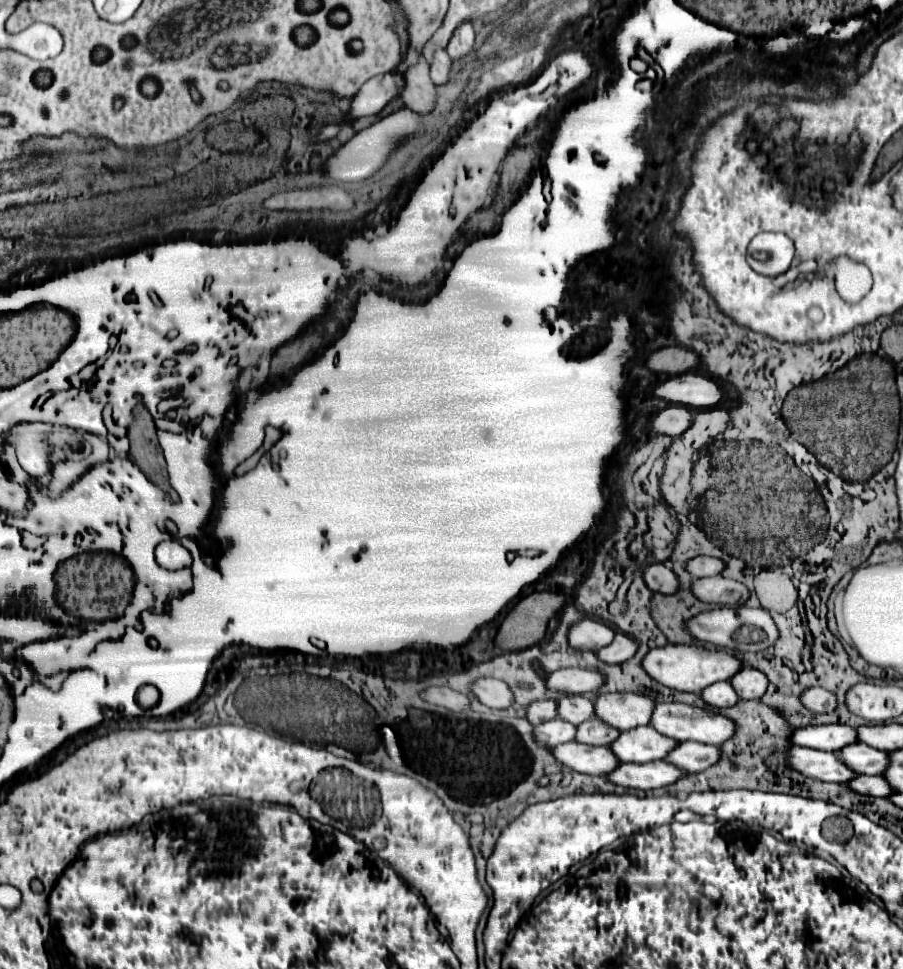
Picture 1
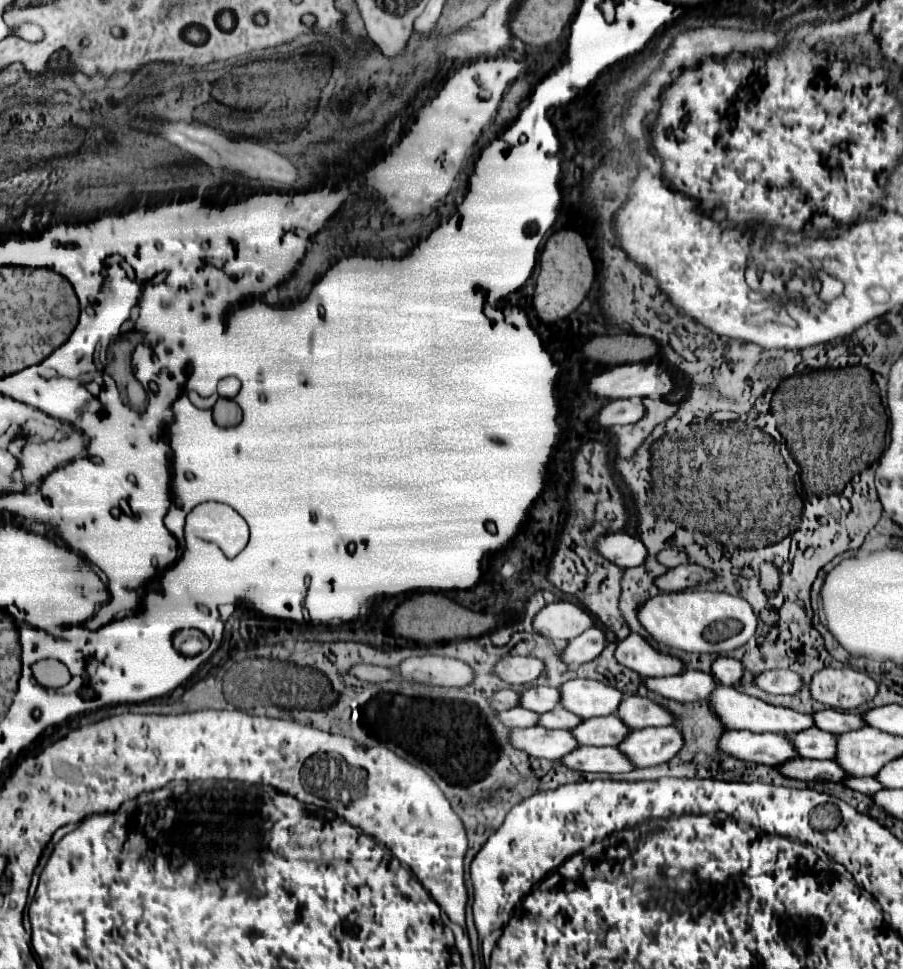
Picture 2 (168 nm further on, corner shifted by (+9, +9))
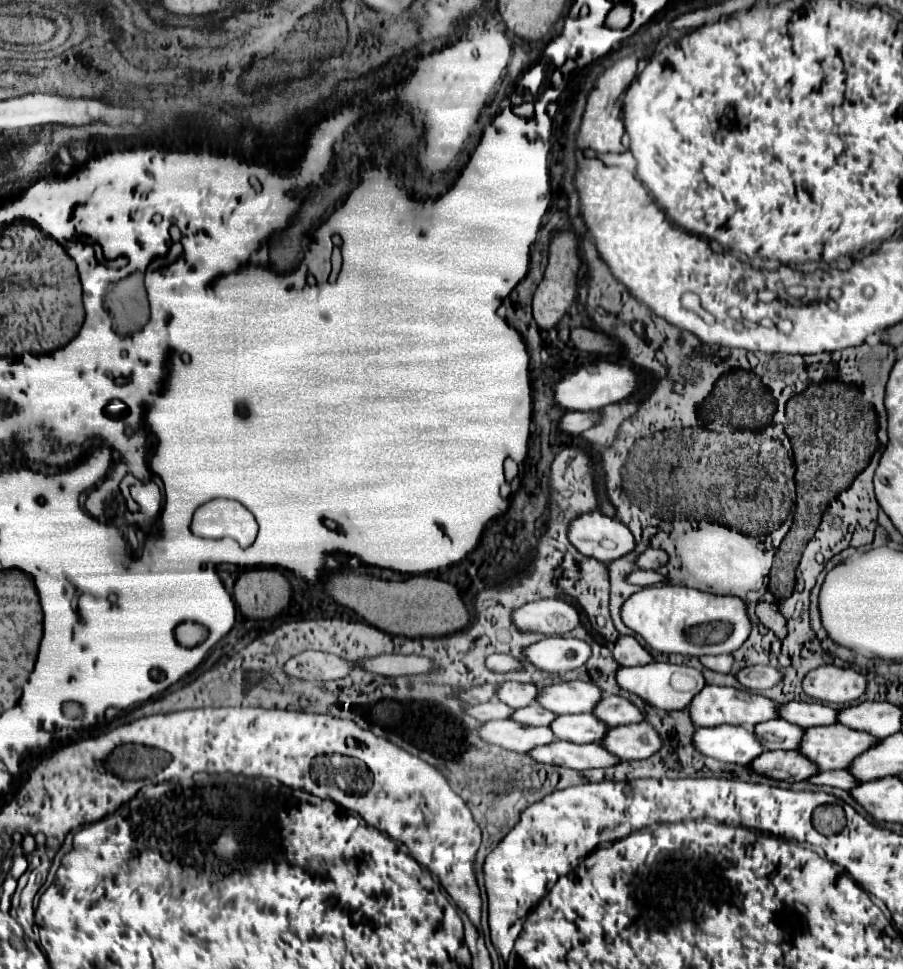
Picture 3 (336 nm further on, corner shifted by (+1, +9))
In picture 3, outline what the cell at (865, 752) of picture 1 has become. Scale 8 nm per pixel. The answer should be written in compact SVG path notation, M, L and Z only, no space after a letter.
M768 720L754 726L756 738L764 750L796 750L804 734L796 724L786 724L784 720Z

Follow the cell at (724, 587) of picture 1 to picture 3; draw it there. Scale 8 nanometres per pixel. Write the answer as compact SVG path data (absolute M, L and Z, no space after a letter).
M634 570L626 576L628 584L636 584L636 586L654 586L658 582L662 582L664 578L656 572L656 570Z

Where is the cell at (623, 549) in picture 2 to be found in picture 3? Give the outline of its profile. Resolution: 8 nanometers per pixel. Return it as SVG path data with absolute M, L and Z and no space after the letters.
M598 510L576 516L568 524L568 540L574 548L600 562L616 560L634 550L632 532L618 520L600 514Z

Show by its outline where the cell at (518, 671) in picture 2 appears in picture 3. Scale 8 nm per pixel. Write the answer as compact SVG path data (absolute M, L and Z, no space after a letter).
M490 654L486 658L486 668L492 672L510 672L510 670L518 670L520 662L508 654Z

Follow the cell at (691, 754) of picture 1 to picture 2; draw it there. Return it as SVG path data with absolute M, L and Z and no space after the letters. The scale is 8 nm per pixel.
M676 726L634 730L618 748L634 760L638 768L670 762L684 748L684 734Z

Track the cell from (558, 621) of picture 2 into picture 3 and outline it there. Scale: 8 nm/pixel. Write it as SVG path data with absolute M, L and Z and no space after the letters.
M546 598L516 608L512 612L512 624L522 632L560 636L576 628L580 624L580 616L570 604L558 598Z

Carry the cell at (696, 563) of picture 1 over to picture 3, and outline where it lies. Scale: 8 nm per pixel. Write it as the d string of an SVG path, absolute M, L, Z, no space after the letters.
M648 548L648 550L644 550L636 560L634 560L634 564L638 566L638 568L652 568L652 570L658 570L662 564L666 564L668 562L668 554L664 552L664 550L654 550L654 548Z

